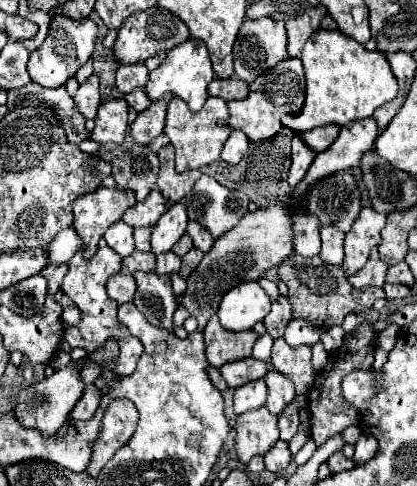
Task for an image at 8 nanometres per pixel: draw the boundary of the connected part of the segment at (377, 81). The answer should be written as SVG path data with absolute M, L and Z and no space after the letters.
M318 30L312 34L304 44L300 60L306 76L306 102L300 114L286 114L282 118L282 126L296 134L324 124L338 124L342 128L354 120L364 120L398 94L396 76L392 74L386 56L378 50L368 52L340 30Z

